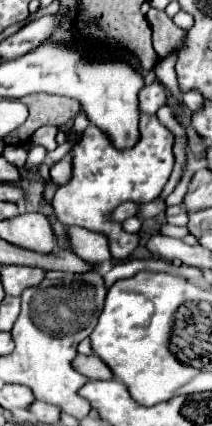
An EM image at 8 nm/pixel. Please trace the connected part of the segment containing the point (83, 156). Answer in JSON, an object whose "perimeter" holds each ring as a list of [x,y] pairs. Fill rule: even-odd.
{"perimeter":[[[141,113],[139,131],[141,139],[133,149],[117,151],[103,131],[89,125],[83,131],[79,143],[75,143],[71,149],[73,177],[67,185],[59,187],[53,197],[53,209],[57,213],[57,219],[65,225],[77,225],[105,233],[111,243],[111,255],[117,261],[127,259],[133,253],[133,249],[139,245],[140,237],[138,234],[124,231],[121,223],[111,223],[105,215],[109,215],[109,211],[113,211],[125,201],[143,203],[159,197],[175,161],[171,151],[173,133],[165,125],[161,125],[155,115]]]}

